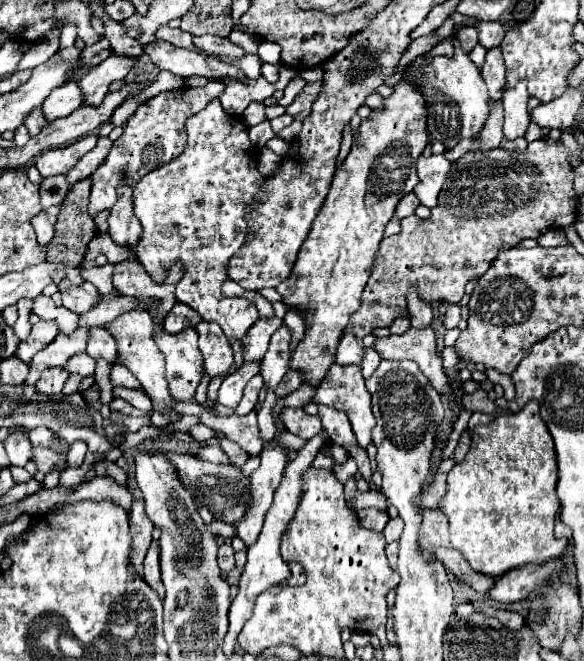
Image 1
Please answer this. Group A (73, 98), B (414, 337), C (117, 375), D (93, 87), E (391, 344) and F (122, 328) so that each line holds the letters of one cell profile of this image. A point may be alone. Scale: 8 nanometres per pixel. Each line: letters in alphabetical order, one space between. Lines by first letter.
A
B E
C
D
F

